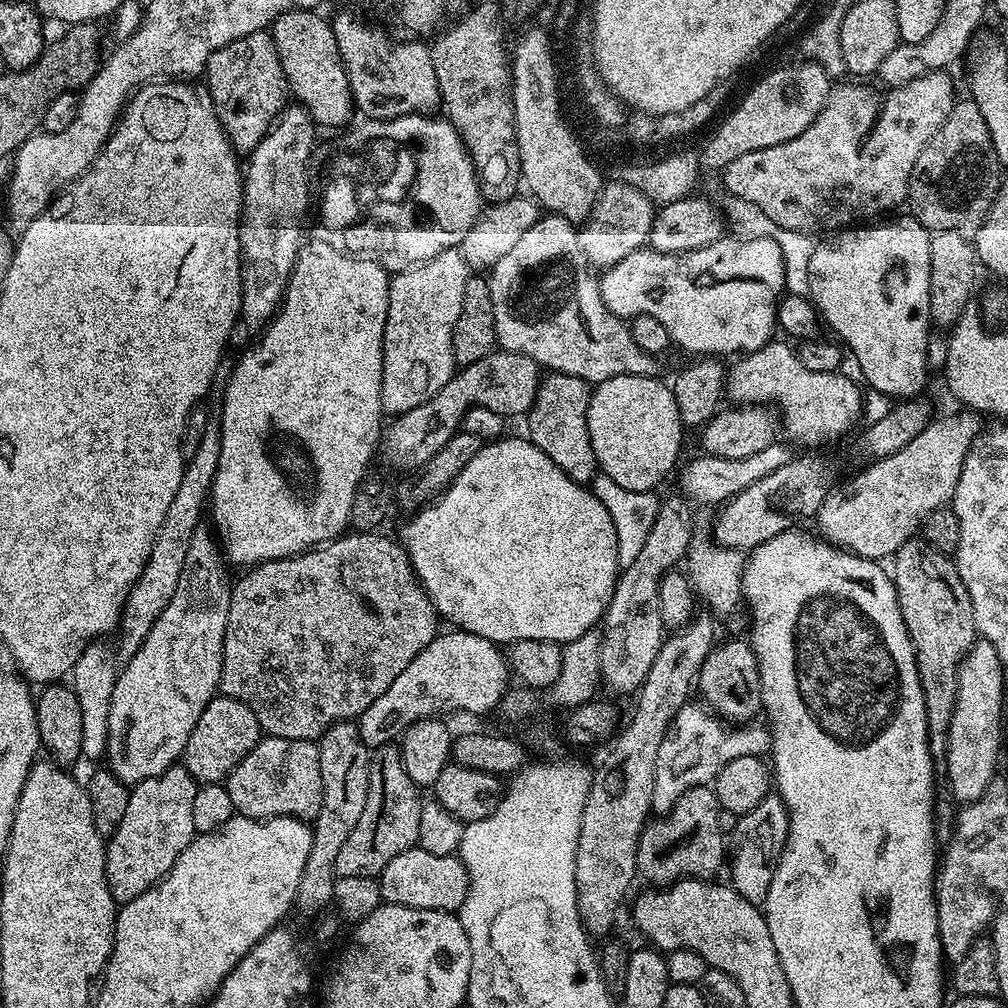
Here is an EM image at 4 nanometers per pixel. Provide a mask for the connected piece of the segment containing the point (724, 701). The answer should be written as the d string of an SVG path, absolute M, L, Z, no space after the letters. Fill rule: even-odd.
M747 639L728 640L725 644L717 643L706 660L702 662L698 677L698 694L699 690L701 698L705 700L701 701L721 720L731 722L736 726L743 726L755 721L759 717L756 715L761 715L762 705L760 702L760 671L751 643Z

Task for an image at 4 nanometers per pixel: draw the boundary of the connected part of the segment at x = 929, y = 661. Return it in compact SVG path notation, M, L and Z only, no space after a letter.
M907 540L896 551L891 564L890 575L896 586L902 622L906 622L910 642L916 651L918 682L922 682L926 702L928 749L932 751L933 761L940 762L948 750L948 727L960 685L960 664L978 639L974 606L966 582L962 582L962 574L958 574L955 559L947 552L938 551L927 540Z

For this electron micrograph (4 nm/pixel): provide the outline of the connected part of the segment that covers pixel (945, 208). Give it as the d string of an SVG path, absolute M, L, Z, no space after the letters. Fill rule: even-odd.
M971 98L963 99L955 101L949 116L918 156L908 182L906 204L912 207L914 219L929 233L954 230L972 238L983 226L1000 188L1002 165L994 154L990 130L986 130L978 106Z

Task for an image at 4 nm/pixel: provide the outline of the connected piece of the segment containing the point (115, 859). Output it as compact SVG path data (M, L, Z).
M173 766L162 774L154 774L154 778L146 778L129 791L126 814L118 830L107 837L104 850L106 882L117 905L130 902L153 888L174 866L182 850L196 839L194 794L197 787L196 780L183 766Z

